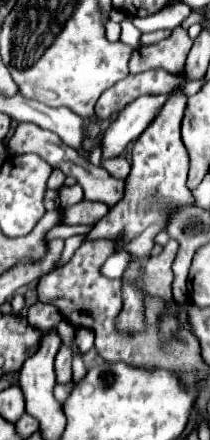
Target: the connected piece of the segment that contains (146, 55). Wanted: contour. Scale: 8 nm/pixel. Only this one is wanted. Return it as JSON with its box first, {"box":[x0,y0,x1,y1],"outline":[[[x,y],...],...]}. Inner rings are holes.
{"box":[129,26,193,74],"outline":[[[177,26],[167,40],[161,40],[153,46],[143,46],[133,52],[129,60],[129,72],[139,74],[151,68],[163,68],[167,72],[181,72],[187,52],[191,50],[193,40],[185,38],[185,30]],[[139,52],[139,54],[137,54]]]}

